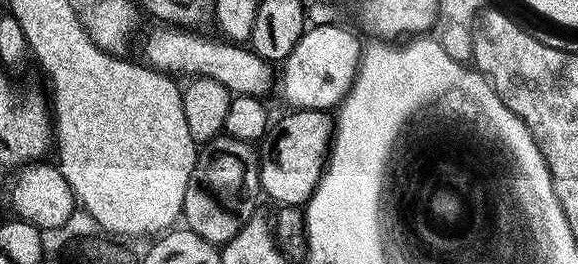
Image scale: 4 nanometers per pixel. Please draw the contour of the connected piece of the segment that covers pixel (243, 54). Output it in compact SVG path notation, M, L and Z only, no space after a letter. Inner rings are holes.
M166 23L154 26L155 28L143 43L144 60L161 72L178 75L185 73L187 77L207 77L225 86L230 94L236 96L251 96L262 98L265 88L274 84L274 66L263 60L252 48L239 43L224 40L213 41L194 30L183 29L180 26Z

